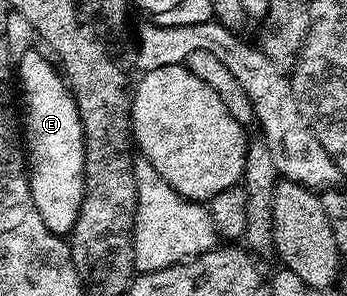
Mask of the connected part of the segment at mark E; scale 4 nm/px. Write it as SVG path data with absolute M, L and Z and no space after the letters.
M26 50L22 59L16 62L16 82L22 85L20 98L26 101L26 118L24 114L24 154L28 159L30 191L36 204L36 212L40 212L40 220L48 224L54 234L69 235L76 224L76 216L82 203L82 173L84 172L84 136L78 109L74 103L66 79L59 67L45 53L38 50Z

